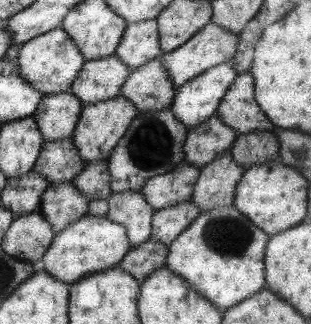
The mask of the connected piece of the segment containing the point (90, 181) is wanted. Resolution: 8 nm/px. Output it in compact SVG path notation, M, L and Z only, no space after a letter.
M98 160L97 162L86 163L84 168L71 180L76 187L88 199L100 200L110 197L110 179L108 178L107 162Z

